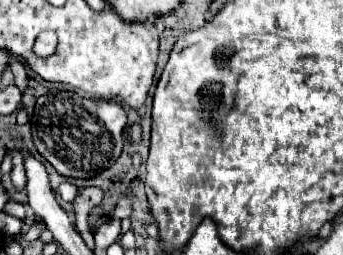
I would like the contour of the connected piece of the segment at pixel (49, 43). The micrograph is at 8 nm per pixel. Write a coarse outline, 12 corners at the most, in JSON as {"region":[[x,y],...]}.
{"region":[[54,32],[40,33],[34,43],[37,56],[55,52]]}

